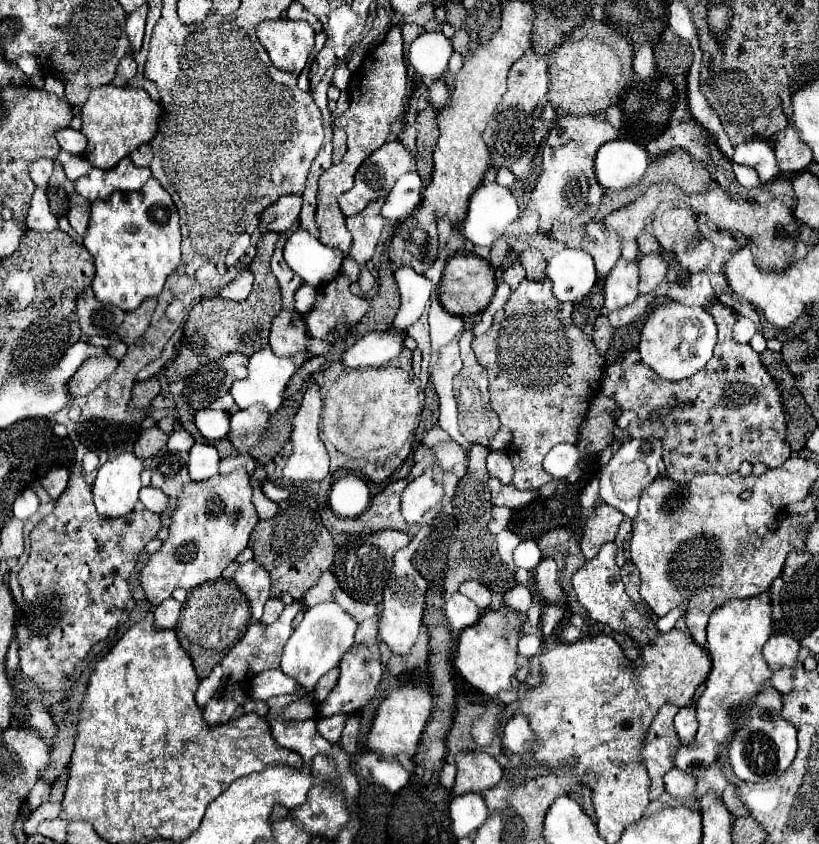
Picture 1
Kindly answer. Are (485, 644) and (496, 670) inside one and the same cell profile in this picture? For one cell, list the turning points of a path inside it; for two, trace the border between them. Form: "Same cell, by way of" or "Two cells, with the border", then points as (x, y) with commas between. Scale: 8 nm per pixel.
Same cell, by way of (485, 659)

